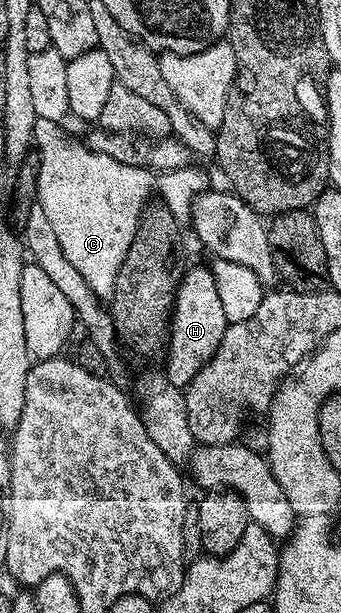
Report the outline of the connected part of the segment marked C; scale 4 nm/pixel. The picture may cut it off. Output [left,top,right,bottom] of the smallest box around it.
[33,121,209,301]

